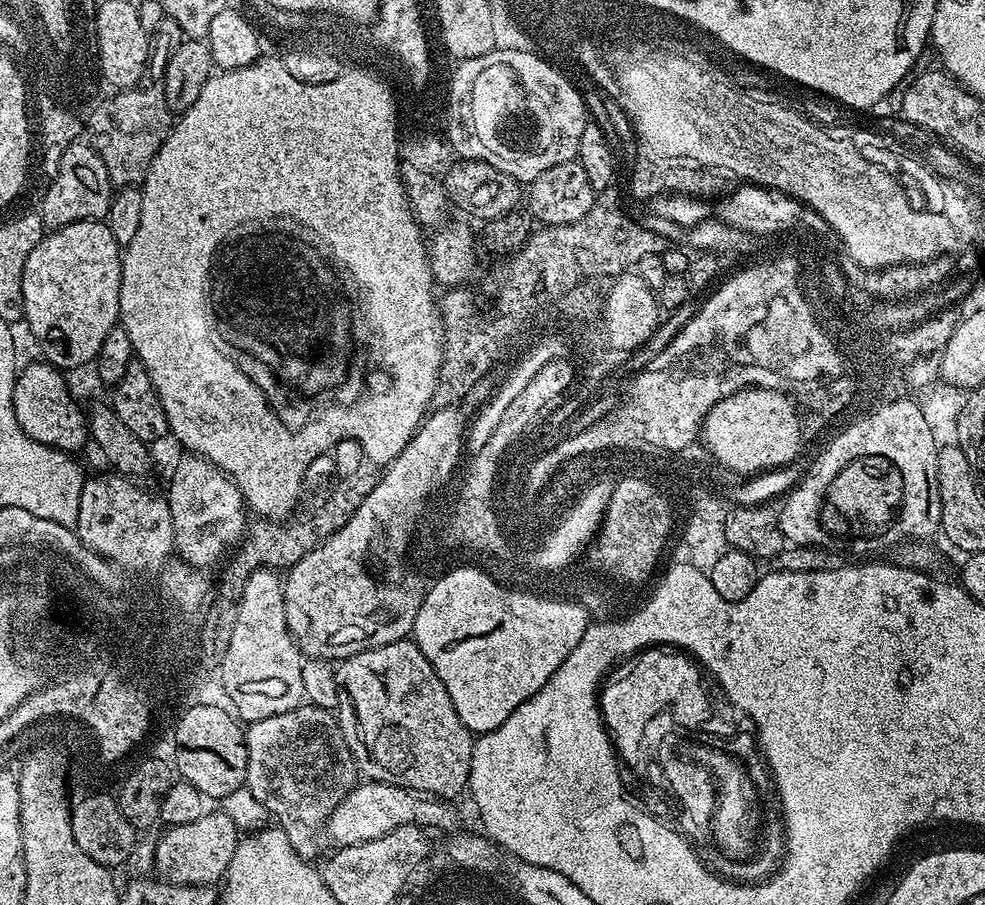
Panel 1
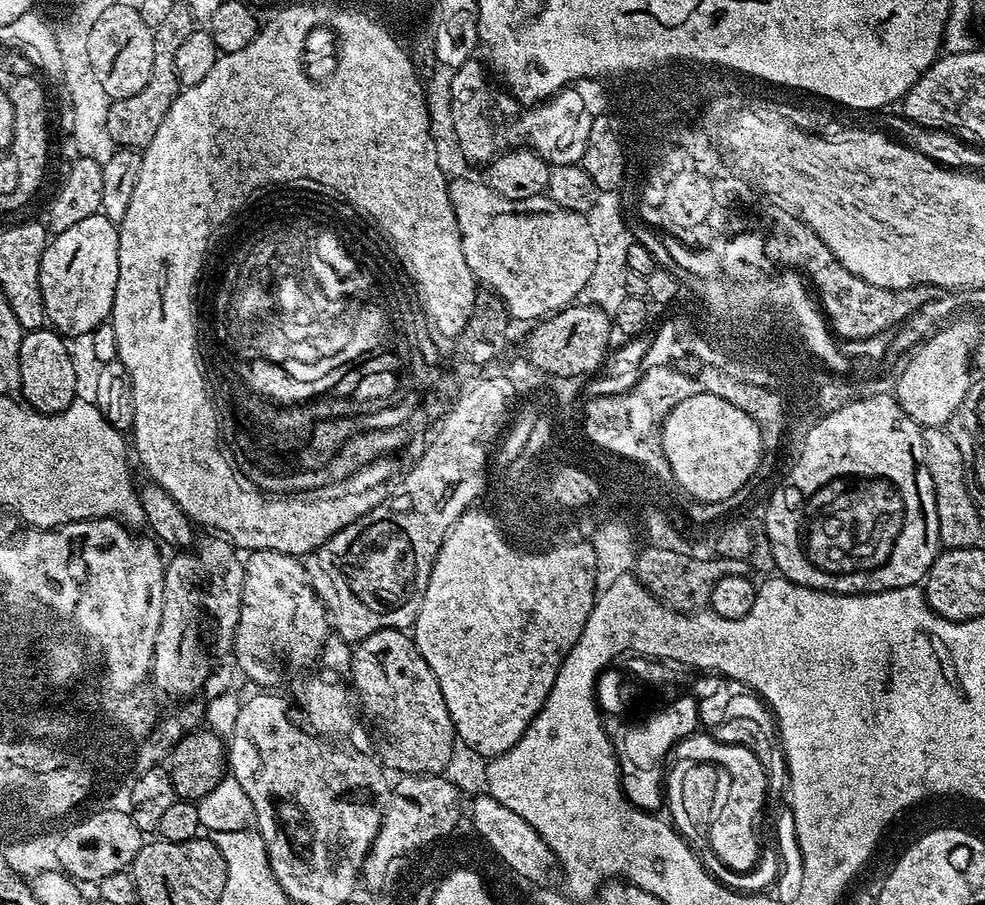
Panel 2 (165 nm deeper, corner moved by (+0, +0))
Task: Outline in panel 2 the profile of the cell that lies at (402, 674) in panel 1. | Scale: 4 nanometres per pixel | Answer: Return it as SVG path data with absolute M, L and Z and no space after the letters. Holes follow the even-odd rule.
M379 628L352 648L351 676L355 699L376 723L384 743L379 756L383 767L393 768L396 774L443 773L458 745L456 727L446 710L442 686L438 686L438 678L422 658L415 639L398 628Z

